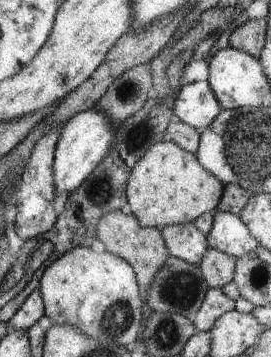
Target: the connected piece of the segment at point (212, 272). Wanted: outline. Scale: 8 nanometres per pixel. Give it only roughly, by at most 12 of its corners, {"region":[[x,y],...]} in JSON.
{"region":[[210,247],[198,266],[209,288],[234,280],[236,257]]}

